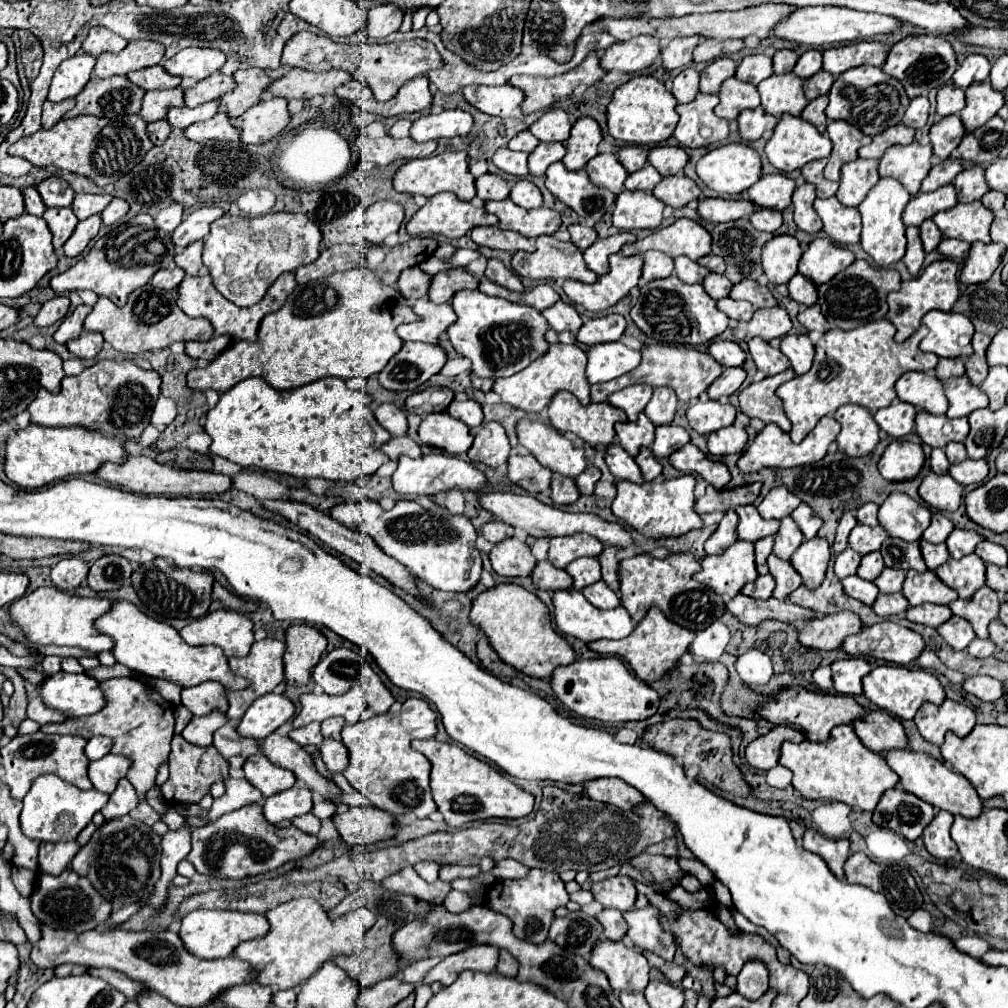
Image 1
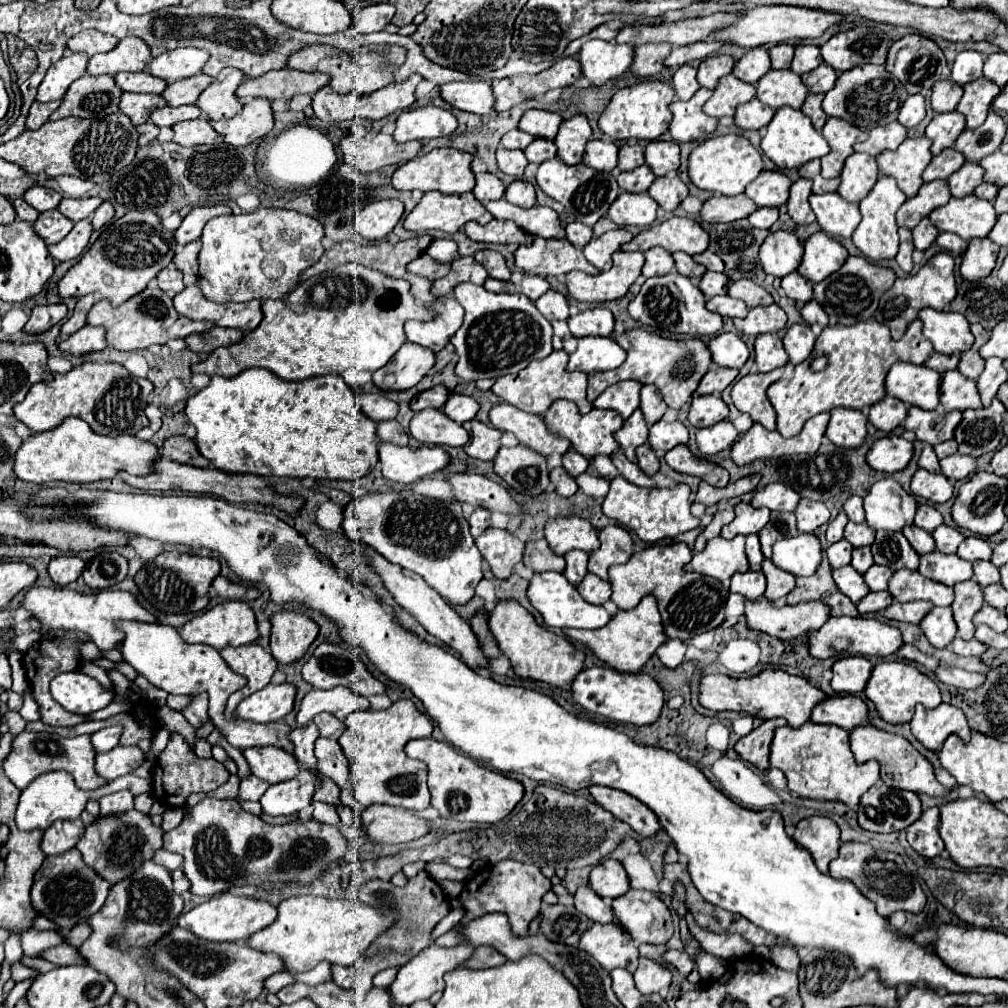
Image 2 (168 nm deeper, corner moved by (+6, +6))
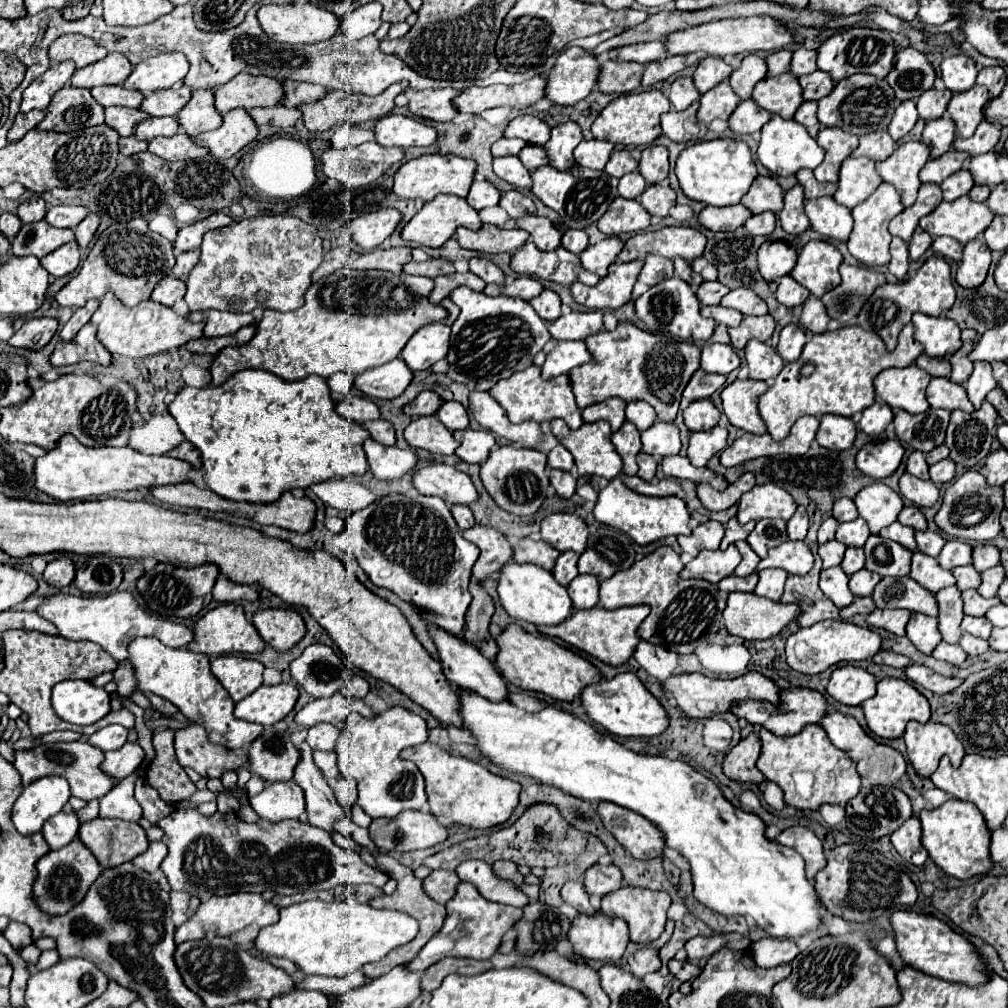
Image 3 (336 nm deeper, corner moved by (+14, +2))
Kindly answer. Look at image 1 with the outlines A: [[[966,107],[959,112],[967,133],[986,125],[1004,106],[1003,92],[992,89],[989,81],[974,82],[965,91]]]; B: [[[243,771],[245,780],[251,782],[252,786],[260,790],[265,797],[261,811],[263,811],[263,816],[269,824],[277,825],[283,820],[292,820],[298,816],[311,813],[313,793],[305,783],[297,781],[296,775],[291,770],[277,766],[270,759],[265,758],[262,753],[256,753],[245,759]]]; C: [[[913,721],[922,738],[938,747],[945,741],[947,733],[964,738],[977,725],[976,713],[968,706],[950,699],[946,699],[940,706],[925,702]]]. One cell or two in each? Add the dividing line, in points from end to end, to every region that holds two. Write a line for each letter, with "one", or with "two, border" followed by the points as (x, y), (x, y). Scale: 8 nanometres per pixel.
A: one
B: two, border (297, 783), (284, 791), (278, 791), (265, 798)
C: one

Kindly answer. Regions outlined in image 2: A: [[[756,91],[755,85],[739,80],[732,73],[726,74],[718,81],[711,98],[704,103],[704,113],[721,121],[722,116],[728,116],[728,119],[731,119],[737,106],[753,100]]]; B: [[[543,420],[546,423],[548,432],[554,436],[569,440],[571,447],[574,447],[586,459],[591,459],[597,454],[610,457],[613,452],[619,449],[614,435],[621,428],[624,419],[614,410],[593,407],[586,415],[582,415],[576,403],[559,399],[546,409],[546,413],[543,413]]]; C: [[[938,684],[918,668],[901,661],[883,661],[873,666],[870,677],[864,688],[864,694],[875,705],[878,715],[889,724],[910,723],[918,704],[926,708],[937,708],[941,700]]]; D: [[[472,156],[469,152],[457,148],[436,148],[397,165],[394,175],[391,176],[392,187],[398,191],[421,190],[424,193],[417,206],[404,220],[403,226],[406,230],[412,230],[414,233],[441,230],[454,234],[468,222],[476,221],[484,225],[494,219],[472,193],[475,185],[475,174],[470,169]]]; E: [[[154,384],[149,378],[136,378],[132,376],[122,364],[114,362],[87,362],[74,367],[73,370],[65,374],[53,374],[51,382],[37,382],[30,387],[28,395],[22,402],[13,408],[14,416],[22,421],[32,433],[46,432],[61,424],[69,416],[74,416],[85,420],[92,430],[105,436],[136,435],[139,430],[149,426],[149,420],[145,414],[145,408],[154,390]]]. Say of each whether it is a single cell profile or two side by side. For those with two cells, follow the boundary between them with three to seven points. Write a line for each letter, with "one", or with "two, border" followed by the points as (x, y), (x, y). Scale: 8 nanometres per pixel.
A: one
B: one
C: one
D: two, border (471, 192), (444, 193), (438, 189), (431, 189), (424, 193)
E: one

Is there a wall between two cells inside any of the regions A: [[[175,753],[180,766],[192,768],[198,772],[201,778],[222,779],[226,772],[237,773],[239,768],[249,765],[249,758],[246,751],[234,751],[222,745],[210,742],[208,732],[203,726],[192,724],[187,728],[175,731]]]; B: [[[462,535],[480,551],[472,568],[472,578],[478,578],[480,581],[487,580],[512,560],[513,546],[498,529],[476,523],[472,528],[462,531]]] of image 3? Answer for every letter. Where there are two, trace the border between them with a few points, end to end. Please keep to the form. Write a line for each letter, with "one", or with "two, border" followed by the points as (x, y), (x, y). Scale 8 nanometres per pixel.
A: one
B: one

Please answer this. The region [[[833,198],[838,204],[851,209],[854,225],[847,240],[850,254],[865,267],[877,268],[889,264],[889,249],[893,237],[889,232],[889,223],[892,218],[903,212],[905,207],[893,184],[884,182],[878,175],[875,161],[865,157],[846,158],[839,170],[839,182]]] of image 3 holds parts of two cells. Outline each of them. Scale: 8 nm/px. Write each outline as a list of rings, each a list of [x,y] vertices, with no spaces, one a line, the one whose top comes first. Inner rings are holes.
[[[850,156],[841,164],[833,198],[838,204],[852,209],[872,195],[882,181],[874,160]]]
[[[882,181],[872,195],[851,209],[854,225],[847,240],[847,248],[850,254],[865,267],[877,268],[889,264],[891,260],[889,249],[893,237],[889,232],[889,223],[892,218],[904,210],[905,207],[893,184]]]

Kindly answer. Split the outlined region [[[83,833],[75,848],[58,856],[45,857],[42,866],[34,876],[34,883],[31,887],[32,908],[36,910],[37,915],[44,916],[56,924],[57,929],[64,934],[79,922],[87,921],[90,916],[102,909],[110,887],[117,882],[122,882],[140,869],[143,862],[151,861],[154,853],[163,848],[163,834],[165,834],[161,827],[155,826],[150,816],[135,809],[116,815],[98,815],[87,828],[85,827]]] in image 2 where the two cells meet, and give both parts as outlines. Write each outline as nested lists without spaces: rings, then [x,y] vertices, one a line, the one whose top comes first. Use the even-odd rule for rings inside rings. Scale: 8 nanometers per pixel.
[[[135,809],[116,815],[98,815],[87,828],[85,827],[83,833],[75,847],[80,851],[86,865],[104,878],[110,887],[140,869],[143,862],[151,861],[154,853],[163,848],[165,834],[161,827],[155,826],[150,816]]]
[[[71,848],[64,854],[45,857],[42,866],[34,876],[31,887],[31,906],[37,915],[46,917],[56,924],[57,929],[67,933],[79,922],[87,921],[90,916],[102,909],[110,891],[110,884],[98,876],[82,860],[80,851]]]

